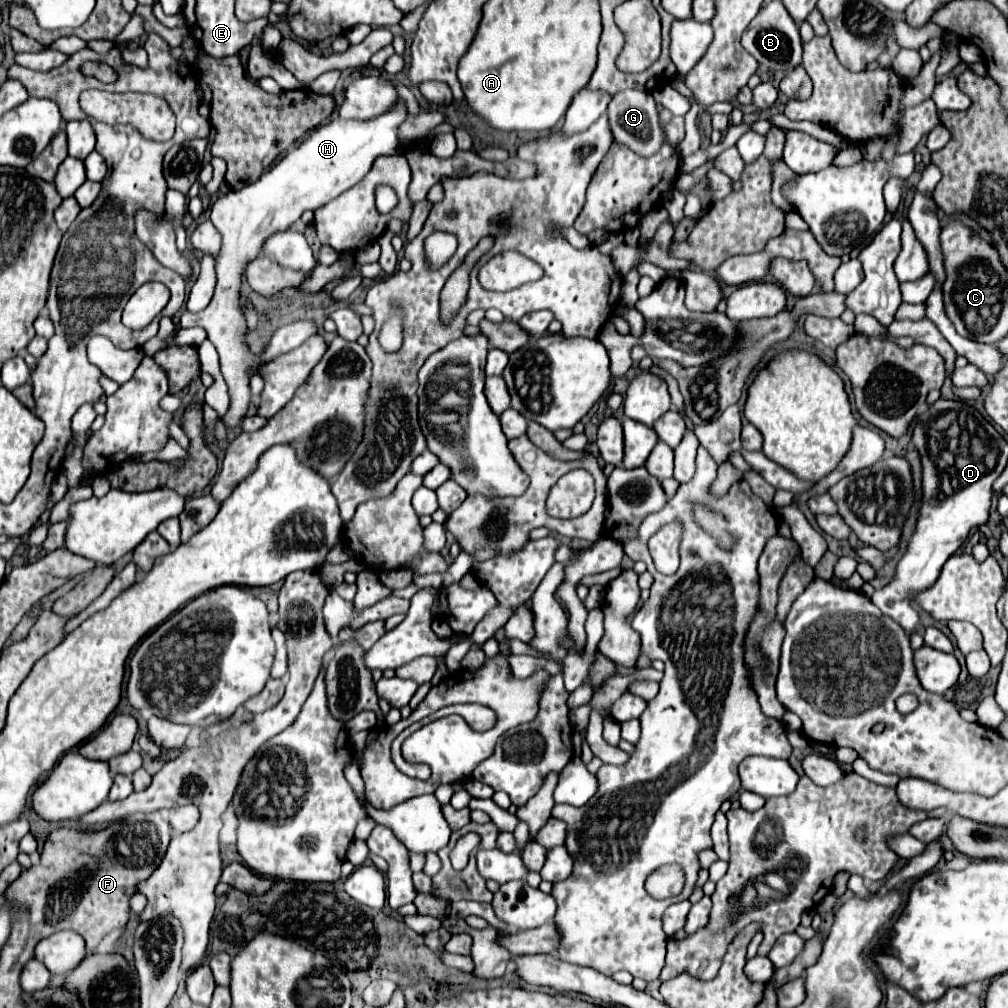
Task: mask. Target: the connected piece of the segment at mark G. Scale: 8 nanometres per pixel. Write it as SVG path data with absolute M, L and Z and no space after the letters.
M624 90L612 96L608 104L608 122L616 142L632 148L640 156L654 154L662 144L662 130L658 124L658 110L652 94L642 90Z

